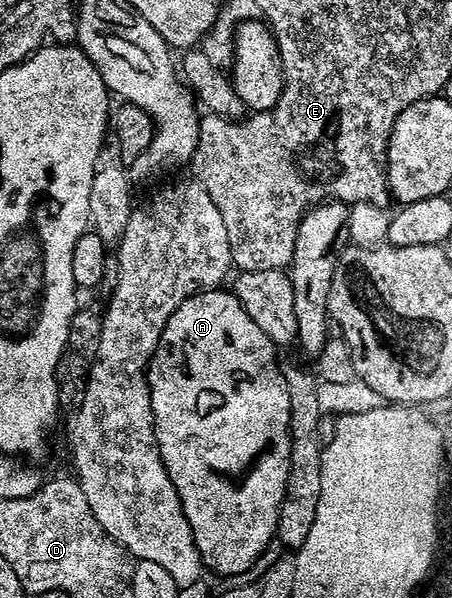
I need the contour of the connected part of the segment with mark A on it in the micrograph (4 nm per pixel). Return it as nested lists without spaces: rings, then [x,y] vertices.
[[[214,289],[201,291],[197,295],[187,297],[175,313],[167,321],[163,333],[159,337],[159,345],[149,358],[149,392],[151,393],[151,409],[153,410],[153,428],[159,445],[159,453],[167,473],[177,490],[183,513],[193,530],[193,540],[197,551],[201,554],[201,562],[206,568],[218,571],[218,576],[224,577],[243,573],[253,567],[253,563],[269,547],[277,533],[277,515],[284,497],[284,487],[287,485],[288,467],[291,461],[292,439],[289,436],[289,399],[288,385],[281,372],[282,364],[277,361],[278,348],[247,317],[247,309],[229,289]]]

